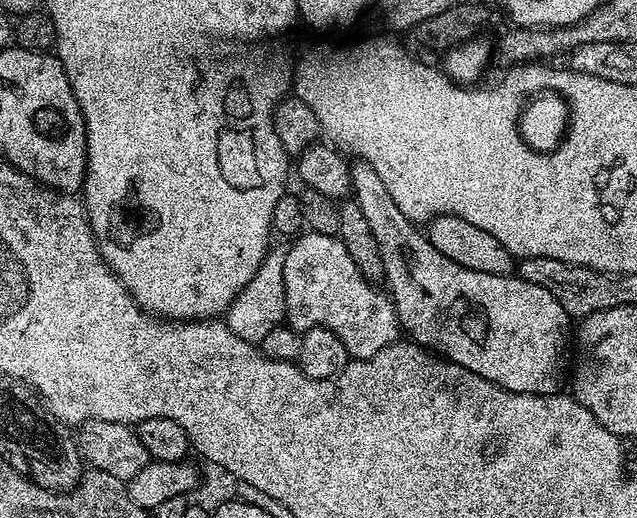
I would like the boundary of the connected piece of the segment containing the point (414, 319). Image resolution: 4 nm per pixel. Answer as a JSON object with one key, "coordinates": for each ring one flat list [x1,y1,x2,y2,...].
{"coordinates":[[356,160,356,162,351,163,350,169,352,171,351,193,354,195,355,202,362,208,362,216,366,216,366,224,370,224,370,232,374,232,374,240,378,240,378,252,382,256,382,268,384,269,383,281,388,282,386,293,392,299,392,307,396,310,396,319,400,321,401,331,416,345,423,346,424,349,433,351,439,357,447,358,448,361,458,364,462,368,470,368,470,372,482,376,510,392,554,394,563,391,566,386,566,379,570,374,570,330,568,334,570,319,566,308,562,308,562,304,558,304,558,300,554,300,554,296,550,296,550,292,546,292,546,288,538,288,538,284,530,284,519,276,513,276,511,273,491,275,487,272,476,272,473,269,464,268,461,264,454,263,450,260,450,257,444,256,442,252,435,248,427,233,418,228,417,223,411,222,398,208,398,204,394,204,390,192,386,192,386,184,382,184,382,178,378,176,378,172,374,172,370,163]]}

